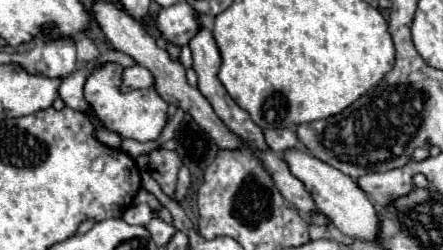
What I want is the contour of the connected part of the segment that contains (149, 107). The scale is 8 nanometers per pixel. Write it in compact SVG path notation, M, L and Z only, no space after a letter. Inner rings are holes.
M104 63L104 65L96 67L86 77L86 83L84 83L86 101L90 103L98 121L106 129L118 133L120 137L134 139L134 141L140 141L140 143L158 139L162 135L164 125L168 123L168 103L158 95L158 91L154 87L122 93L120 91L122 73L124 73L124 67L118 65L118 63Z

